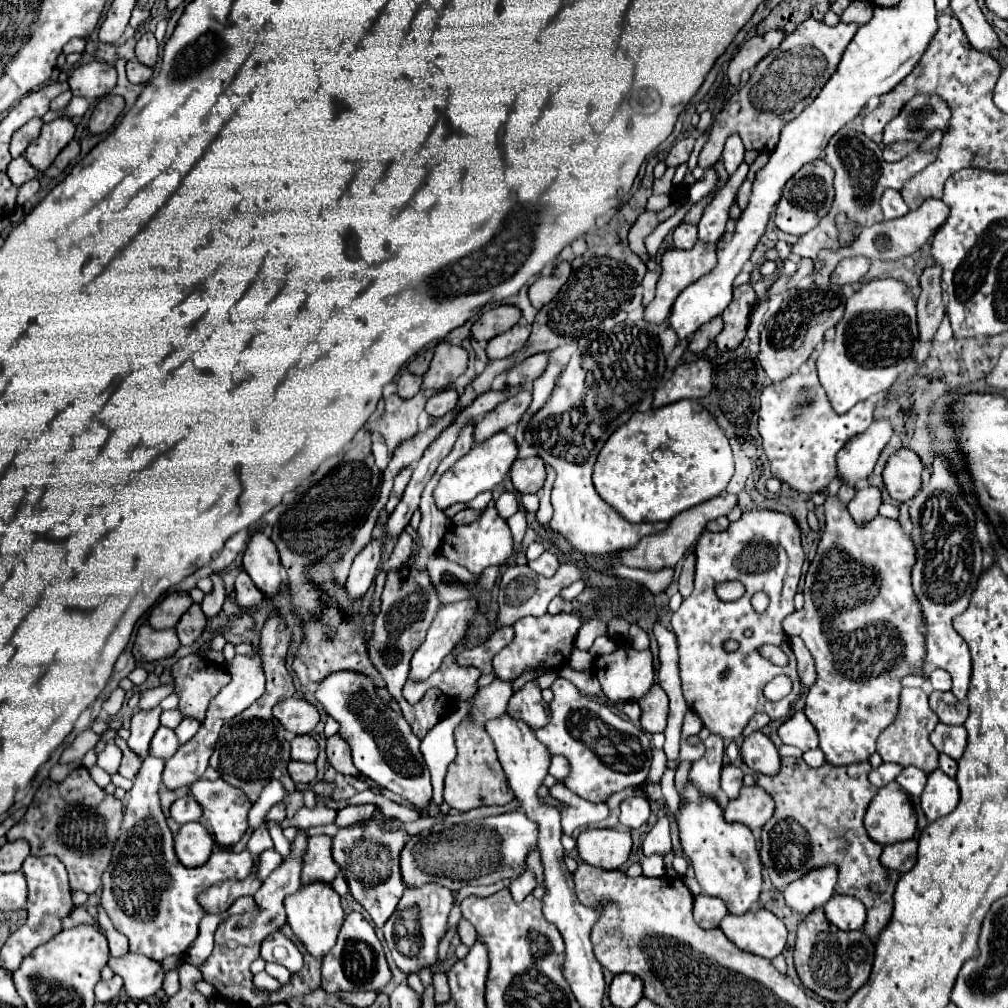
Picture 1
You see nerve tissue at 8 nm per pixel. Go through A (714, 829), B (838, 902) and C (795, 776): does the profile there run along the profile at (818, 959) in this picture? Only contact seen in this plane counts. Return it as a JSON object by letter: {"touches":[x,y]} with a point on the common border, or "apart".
{"A":"apart","B":{"touches":[837,926]},"C":{"touches":[866,936]}}

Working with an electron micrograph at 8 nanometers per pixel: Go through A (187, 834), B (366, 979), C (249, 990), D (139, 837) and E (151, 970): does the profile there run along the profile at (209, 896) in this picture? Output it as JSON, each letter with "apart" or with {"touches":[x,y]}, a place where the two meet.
{"A":"apart","B":"apart","C":{"touches":[259,887]},"D":{"touches":[213,885]},"E":"apart"}

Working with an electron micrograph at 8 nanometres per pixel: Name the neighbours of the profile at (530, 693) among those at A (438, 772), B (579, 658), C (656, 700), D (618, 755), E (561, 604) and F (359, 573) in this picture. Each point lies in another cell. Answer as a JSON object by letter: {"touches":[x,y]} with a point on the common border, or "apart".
{"A":"apart","B":"apart","C":"apart","D":{"touches":[548,719]},"E":"apart","F":"apart"}

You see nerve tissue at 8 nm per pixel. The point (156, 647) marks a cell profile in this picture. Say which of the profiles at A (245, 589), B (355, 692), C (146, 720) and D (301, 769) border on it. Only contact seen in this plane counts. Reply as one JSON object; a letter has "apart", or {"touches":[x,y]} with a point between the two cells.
{"A":"apart","B":"apart","C":"apart","D":"apart"}

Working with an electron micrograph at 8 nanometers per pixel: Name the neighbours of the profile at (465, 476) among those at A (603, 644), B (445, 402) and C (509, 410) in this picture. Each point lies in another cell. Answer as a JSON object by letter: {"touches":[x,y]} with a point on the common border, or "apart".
{"A":"apart","B":"apart","C":{"touches":[489,437]}}

